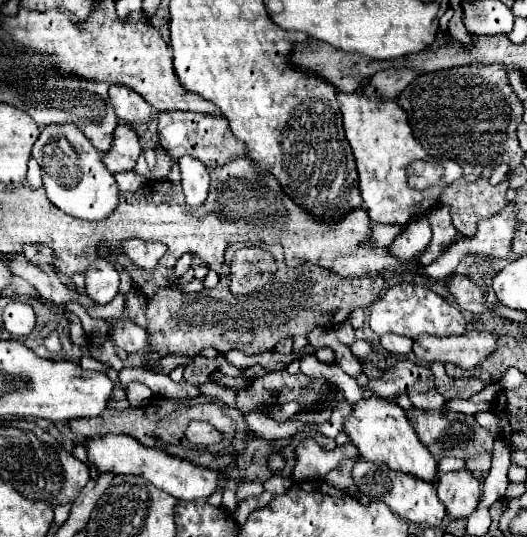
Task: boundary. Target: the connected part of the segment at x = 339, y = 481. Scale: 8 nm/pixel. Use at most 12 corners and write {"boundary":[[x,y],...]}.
{"boundary":[[342,459],[342,465],[328,473],[328,483],[336,489],[354,491],[350,477],[356,459]]}

